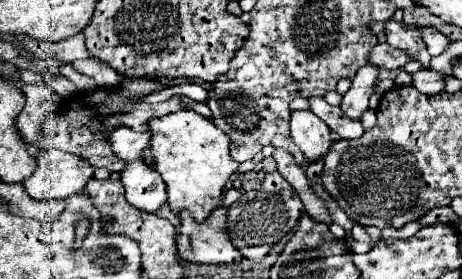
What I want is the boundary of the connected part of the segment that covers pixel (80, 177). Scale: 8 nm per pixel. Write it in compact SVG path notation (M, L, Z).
M41 150L35 160L35 172L23 182L25 192L35 200L61 200L81 194L93 178L93 166L75 154Z

